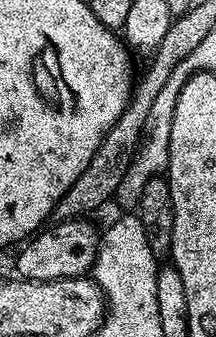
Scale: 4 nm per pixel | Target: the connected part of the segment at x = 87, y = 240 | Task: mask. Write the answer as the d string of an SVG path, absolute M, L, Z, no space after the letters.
M88 219L57 220L41 228L23 246L25 249L16 257L16 269L20 272L17 274L29 281L61 281L67 277L85 276L96 264L100 239L101 234L98 229L96 233L95 227L88 222Z

